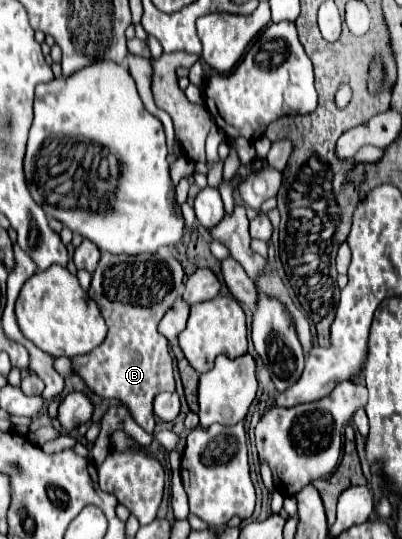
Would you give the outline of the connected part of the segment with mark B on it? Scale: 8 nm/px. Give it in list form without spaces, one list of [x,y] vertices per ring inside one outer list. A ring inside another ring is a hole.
[[[104,253],[88,289],[88,295],[98,303],[108,325],[108,337],[88,355],[74,357],[76,373],[96,395],[124,403],[132,419],[149,434],[153,434],[156,427],[152,397],[162,391],[174,391],[174,363],[168,341],[158,333],[158,321],[178,297],[182,277],[184,271],[180,263],[166,253],[132,257]]]

